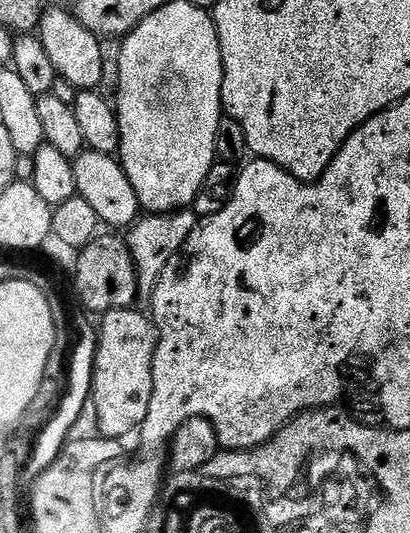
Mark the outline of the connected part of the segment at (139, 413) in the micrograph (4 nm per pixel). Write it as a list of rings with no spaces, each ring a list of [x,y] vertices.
[[[134,307],[102,313],[97,329],[98,344],[96,346],[94,368],[92,370],[92,386],[90,403],[95,404],[95,420],[99,423],[100,437],[122,441],[122,436],[138,433],[149,414],[149,398],[153,398],[153,358],[157,333],[154,323],[146,311],[135,312]]]

